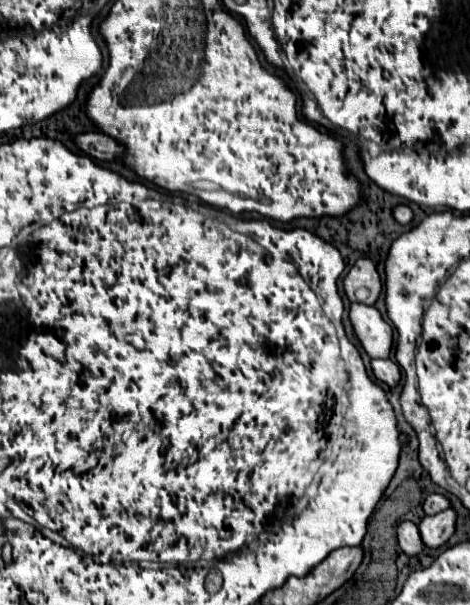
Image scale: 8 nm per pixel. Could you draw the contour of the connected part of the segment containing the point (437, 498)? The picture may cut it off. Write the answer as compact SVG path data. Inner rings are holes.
M441 493L429 495L429 497L425 499L425 503L423 503L423 509L425 509L427 515L435 515L435 513L445 511L445 509L449 509L449 507L451 507L451 501L449 501L445 495L441 495Z

